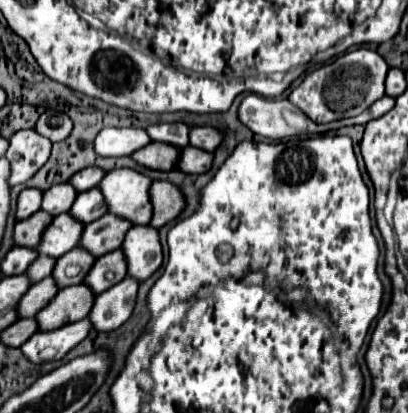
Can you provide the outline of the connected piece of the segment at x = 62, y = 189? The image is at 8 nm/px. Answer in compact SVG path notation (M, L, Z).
M67 182L51 186L49 190L43 192L41 210L45 210L51 216L59 216L59 214L63 214L63 212L67 212L71 208L75 196L77 196L77 190Z

